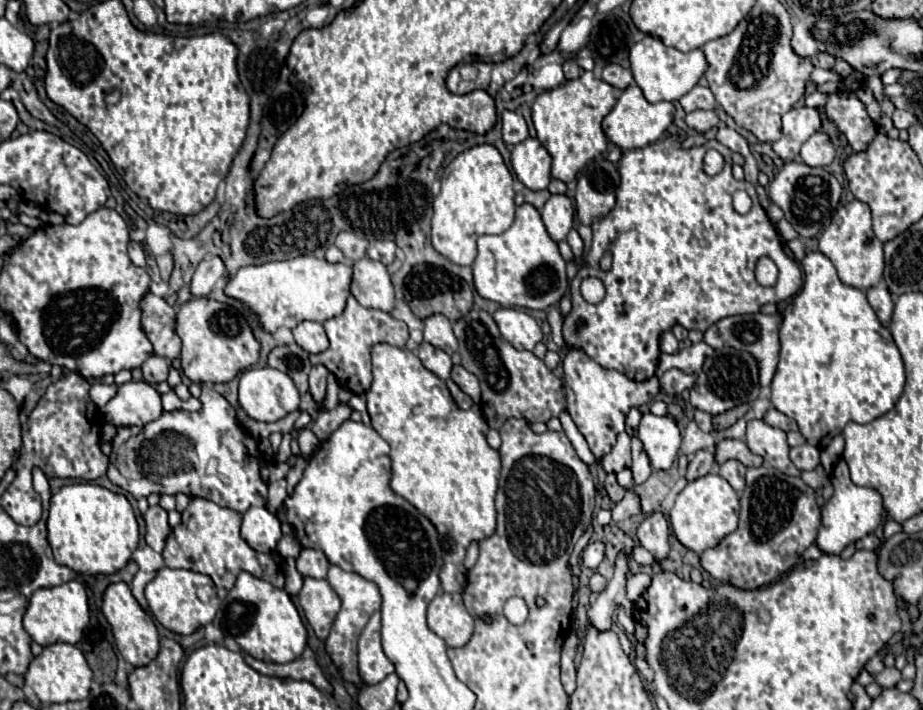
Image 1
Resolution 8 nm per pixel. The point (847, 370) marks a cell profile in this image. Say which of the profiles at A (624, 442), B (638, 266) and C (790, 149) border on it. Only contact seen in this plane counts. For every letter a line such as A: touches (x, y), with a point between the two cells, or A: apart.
A: apart
B: touches (801, 280)
C: apart

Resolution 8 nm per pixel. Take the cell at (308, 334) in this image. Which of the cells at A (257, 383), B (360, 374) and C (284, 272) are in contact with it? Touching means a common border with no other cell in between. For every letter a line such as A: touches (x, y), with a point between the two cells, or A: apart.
A: apart
B: touches (327, 339)
C: touches (308, 320)

